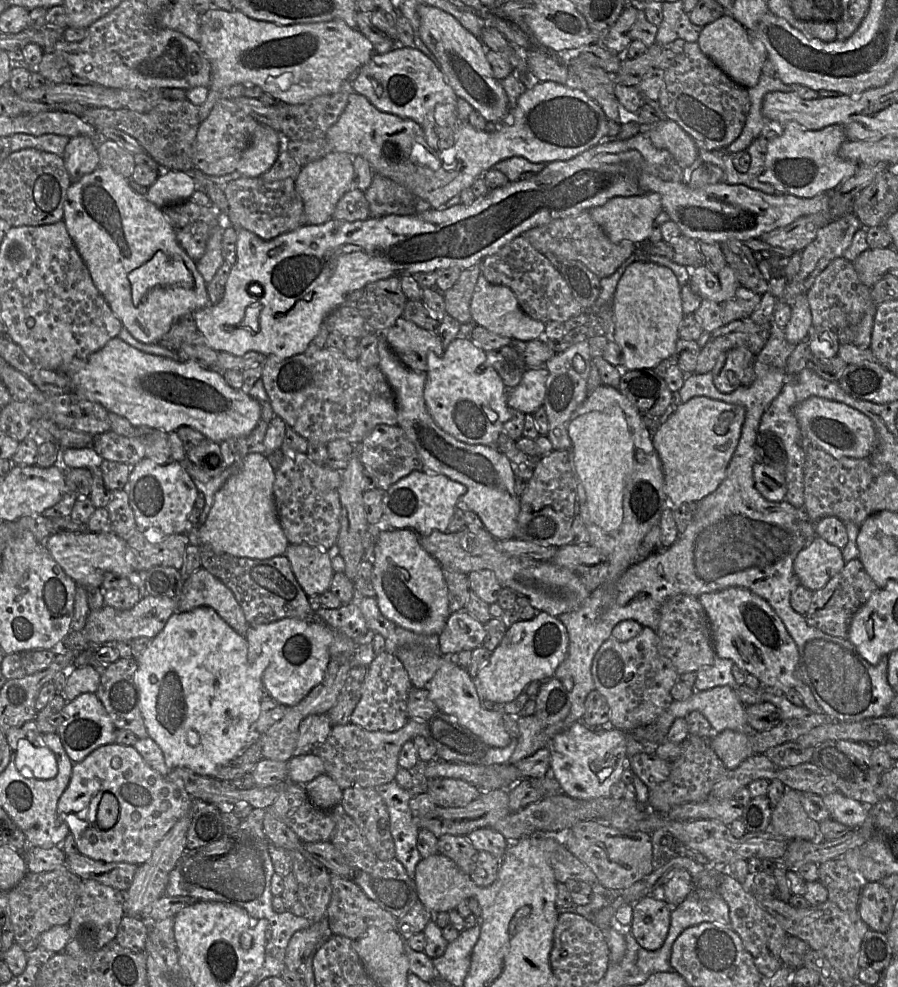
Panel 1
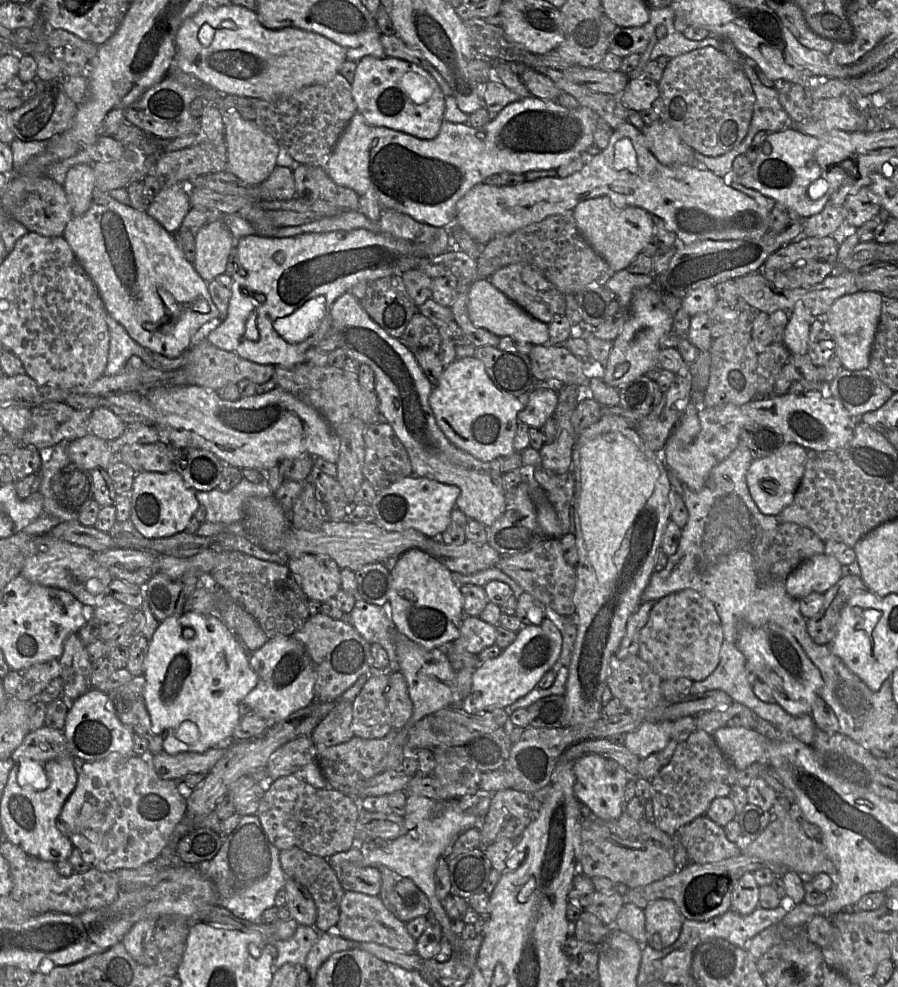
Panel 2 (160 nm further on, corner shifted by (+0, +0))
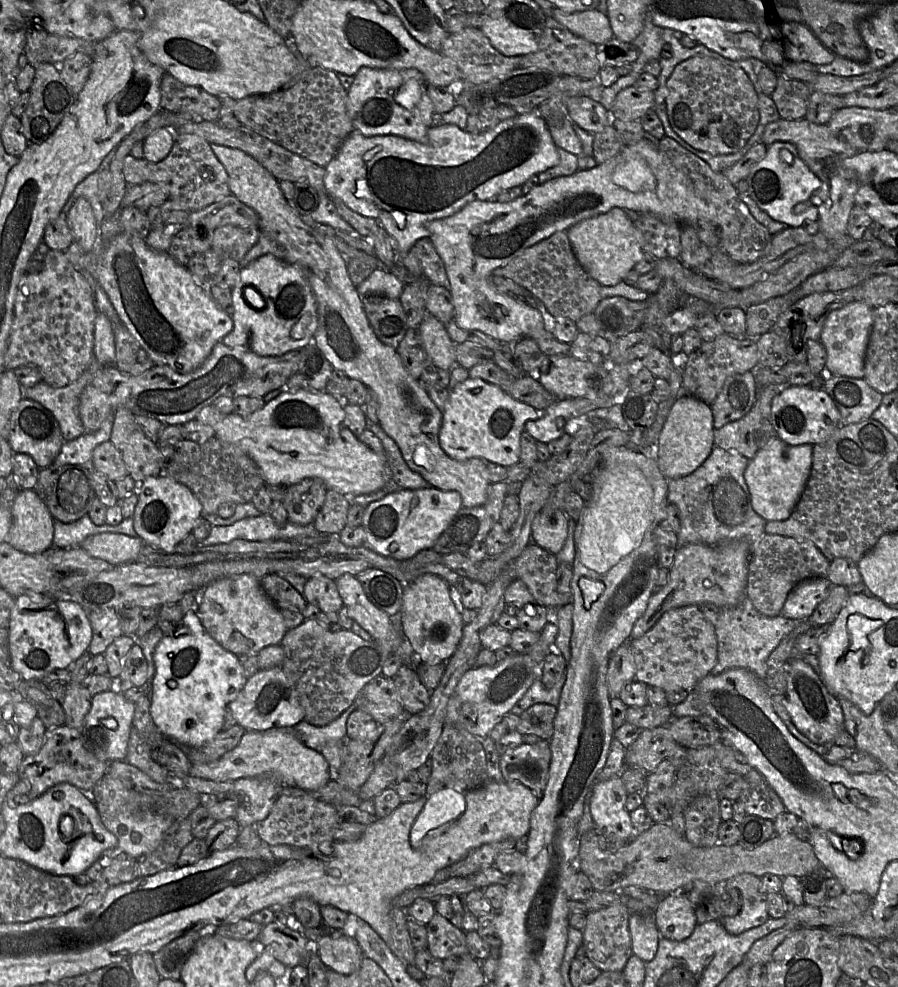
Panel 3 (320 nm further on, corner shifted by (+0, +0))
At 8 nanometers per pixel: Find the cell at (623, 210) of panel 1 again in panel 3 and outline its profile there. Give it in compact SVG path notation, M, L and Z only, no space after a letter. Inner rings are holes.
M612 208L583 220L570 227L567 233L579 264L601 286L614 286L621 282L643 254L641 234L621 208Z

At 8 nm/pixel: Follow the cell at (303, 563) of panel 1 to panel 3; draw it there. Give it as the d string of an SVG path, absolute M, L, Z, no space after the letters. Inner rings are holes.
M314 576L307 579L304 587L307 603L317 605L322 612L339 612L344 606L338 592L336 581L326 576Z

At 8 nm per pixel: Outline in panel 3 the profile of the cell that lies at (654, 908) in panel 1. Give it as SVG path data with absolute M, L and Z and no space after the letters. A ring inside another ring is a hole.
M682 892L664 895L653 910L653 917L660 935L674 941L687 939L698 924L692 905Z

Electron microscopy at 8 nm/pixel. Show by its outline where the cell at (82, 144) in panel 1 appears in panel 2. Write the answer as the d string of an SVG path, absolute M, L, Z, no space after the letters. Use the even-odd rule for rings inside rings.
M93 164L72 166L66 174L63 187L71 206L72 215L83 215L89 209L95 192Z

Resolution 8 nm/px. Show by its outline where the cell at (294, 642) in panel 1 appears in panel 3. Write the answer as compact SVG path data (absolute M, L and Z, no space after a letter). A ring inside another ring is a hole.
M282 667L259 670L247 681L229 704L237 724L247 731L266 731L276 727L294 727L305 718L305 711L301 706L296 689L289 681Z

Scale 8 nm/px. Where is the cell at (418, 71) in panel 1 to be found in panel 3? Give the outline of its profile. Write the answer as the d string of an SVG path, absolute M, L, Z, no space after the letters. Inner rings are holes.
M362 67L348 91L347 109L355 129L367 137L393 135L419 143L428 142L428 130L437 115L428 95L427 82L416 69Z

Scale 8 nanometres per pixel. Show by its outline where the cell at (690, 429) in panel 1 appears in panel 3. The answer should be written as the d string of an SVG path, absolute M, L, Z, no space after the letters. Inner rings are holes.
M789 386L773 400L770 422L775 435L791 446L826 442L841 426L841 416L827 392L814 386Z

